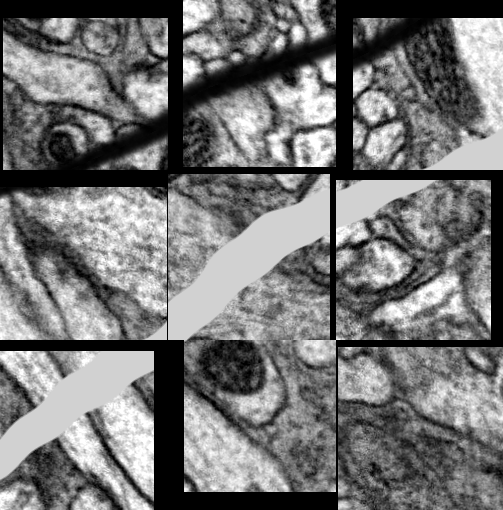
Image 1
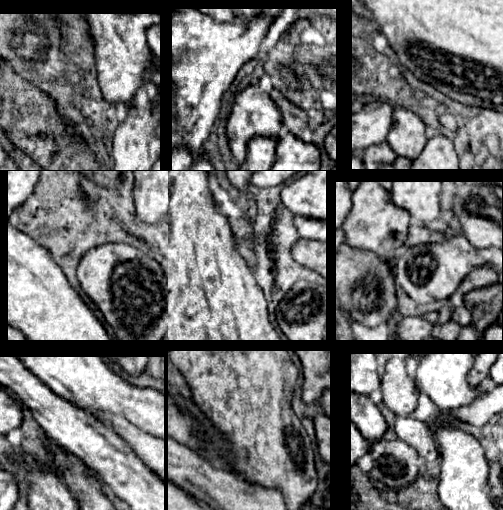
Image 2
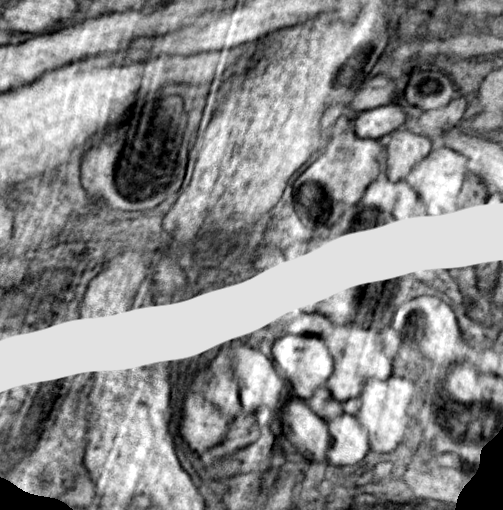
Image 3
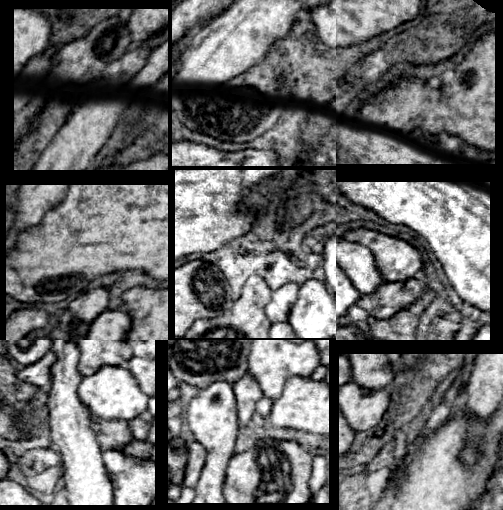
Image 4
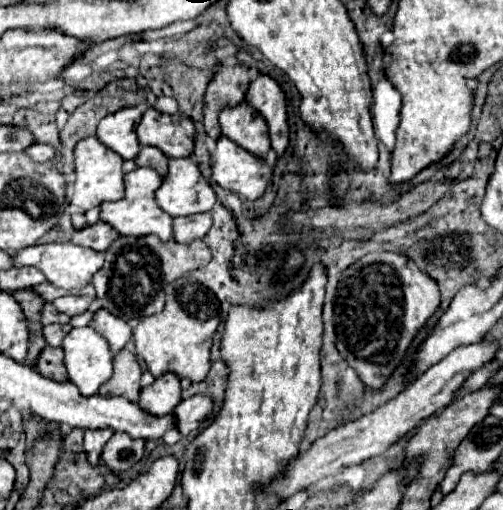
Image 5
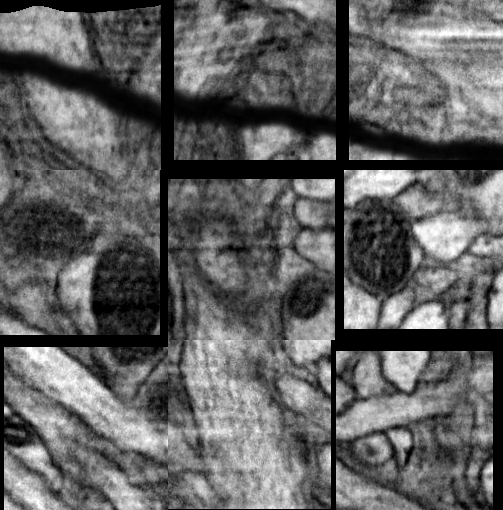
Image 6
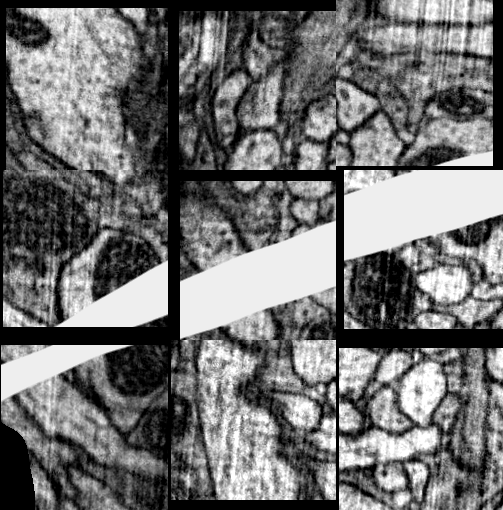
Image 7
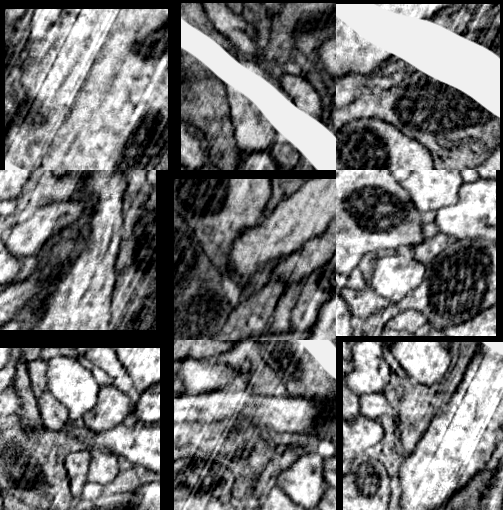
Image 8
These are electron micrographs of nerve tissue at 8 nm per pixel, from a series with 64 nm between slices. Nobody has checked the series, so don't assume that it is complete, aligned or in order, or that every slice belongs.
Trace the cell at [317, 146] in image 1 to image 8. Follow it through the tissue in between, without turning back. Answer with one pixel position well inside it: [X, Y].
[370, 374]

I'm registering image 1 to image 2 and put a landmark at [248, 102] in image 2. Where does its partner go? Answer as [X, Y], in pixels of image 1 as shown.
[396, 272]

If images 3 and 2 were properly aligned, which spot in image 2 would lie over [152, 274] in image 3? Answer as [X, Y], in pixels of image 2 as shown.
[168, 188]

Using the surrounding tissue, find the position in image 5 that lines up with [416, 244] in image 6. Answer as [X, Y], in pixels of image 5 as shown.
[99, 274]

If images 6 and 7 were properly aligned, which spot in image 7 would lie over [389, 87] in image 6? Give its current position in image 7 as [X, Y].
[365, 47]

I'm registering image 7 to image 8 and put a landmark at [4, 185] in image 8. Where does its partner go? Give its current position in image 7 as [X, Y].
[321, 369]

